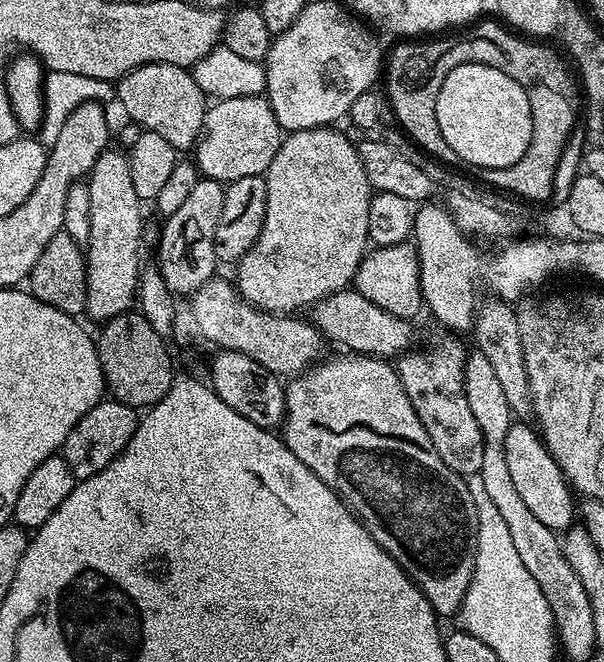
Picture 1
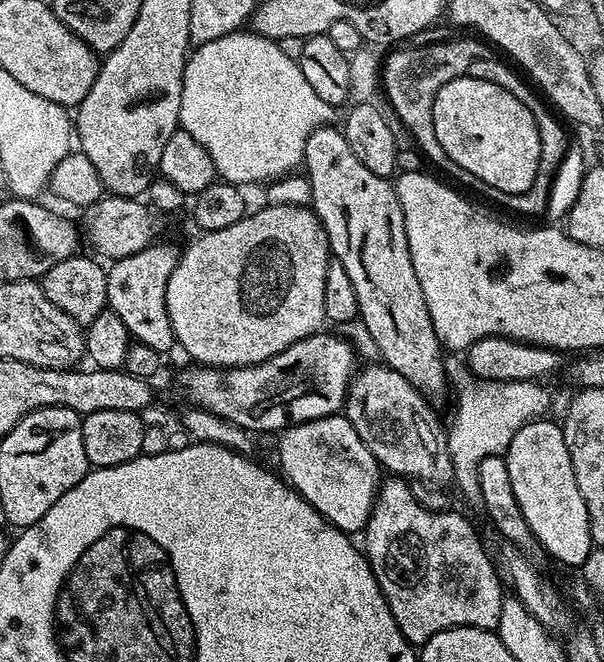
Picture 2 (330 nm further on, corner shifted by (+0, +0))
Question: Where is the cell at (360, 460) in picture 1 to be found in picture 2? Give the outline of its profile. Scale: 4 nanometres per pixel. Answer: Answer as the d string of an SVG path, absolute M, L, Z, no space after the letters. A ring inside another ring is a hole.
M404 478L385 479L379 485L379 492L376 493L372 513L370 513L368 522L362 531L362 537L364 537L364 544L362 543L363 551L368 557L368 563L372 566L372 573L376 575L378 586L382 590L390 610L398 622L398 630L402 630L402 634L408 640L408 643L413 646L424 645L431 636L447 628L486 628L495 630L502 618L502 606L506 599L506 588L502 583L501 573L498 571L493 557L492 560L488 557L488 552L484 549L484 544L480 541L480 536L476 533L475 526L466 517L459 516L458 513L452 512L453 510L432 511L428 509L426 505L420 504L420 500L414 496L412 487L413 485Z

